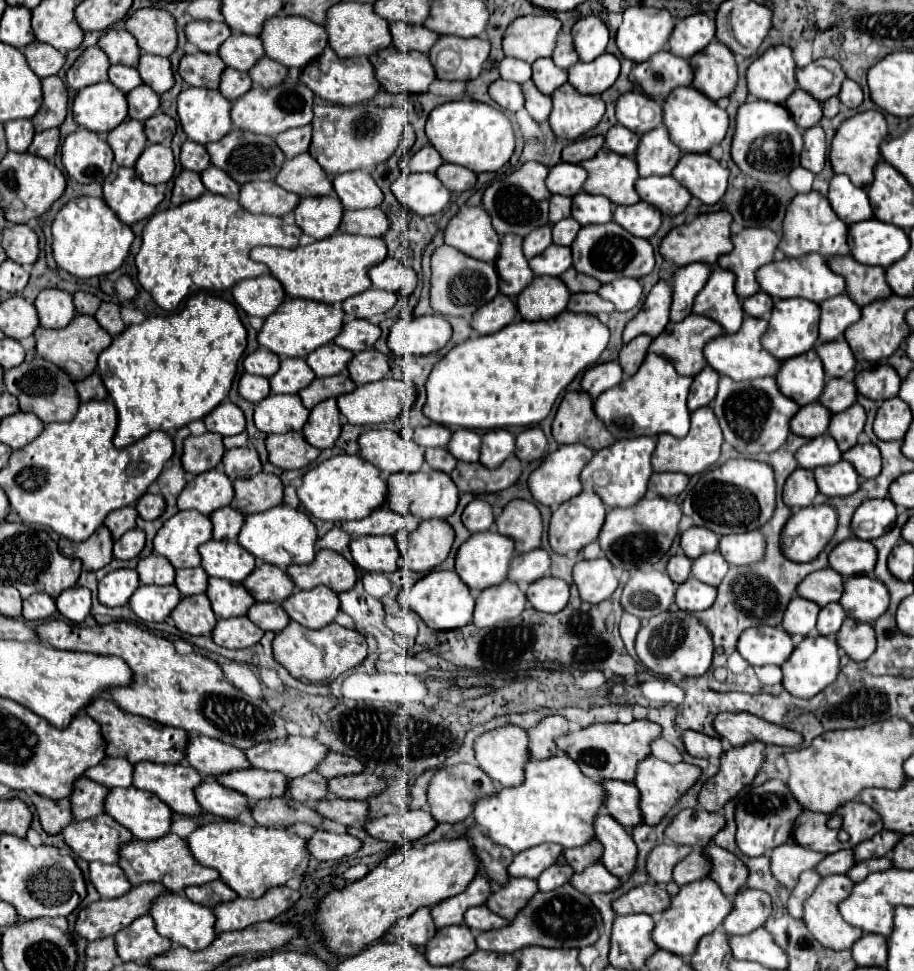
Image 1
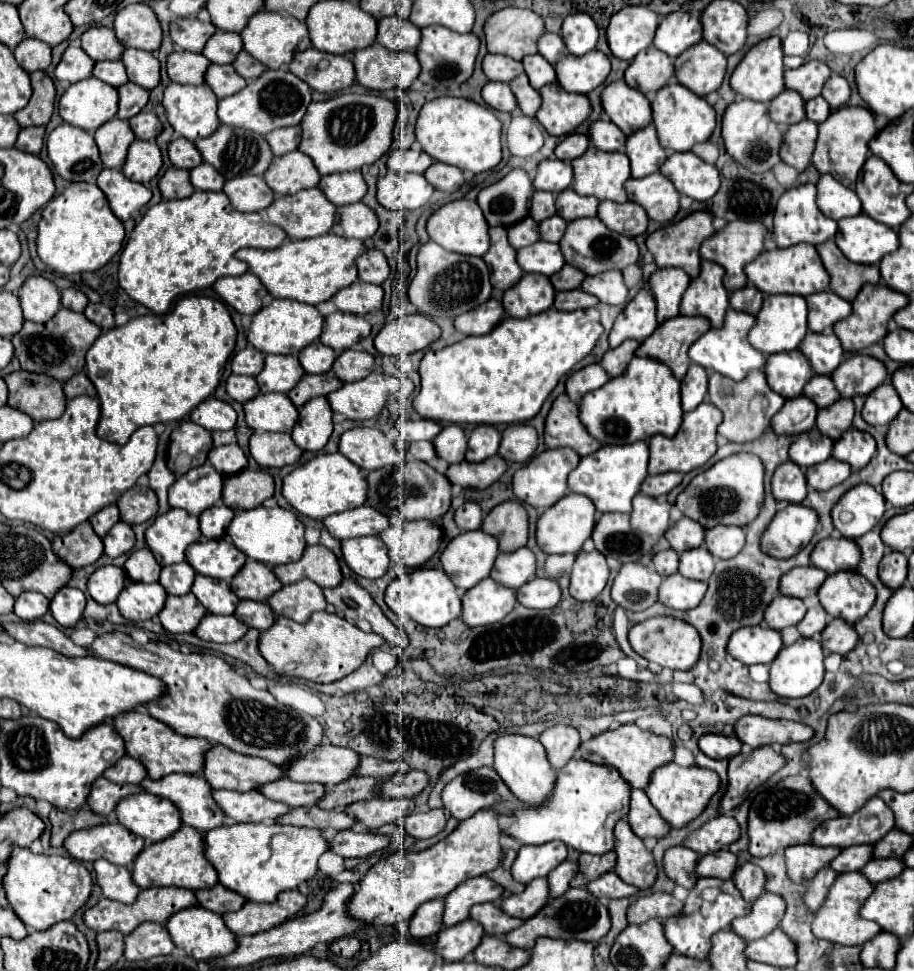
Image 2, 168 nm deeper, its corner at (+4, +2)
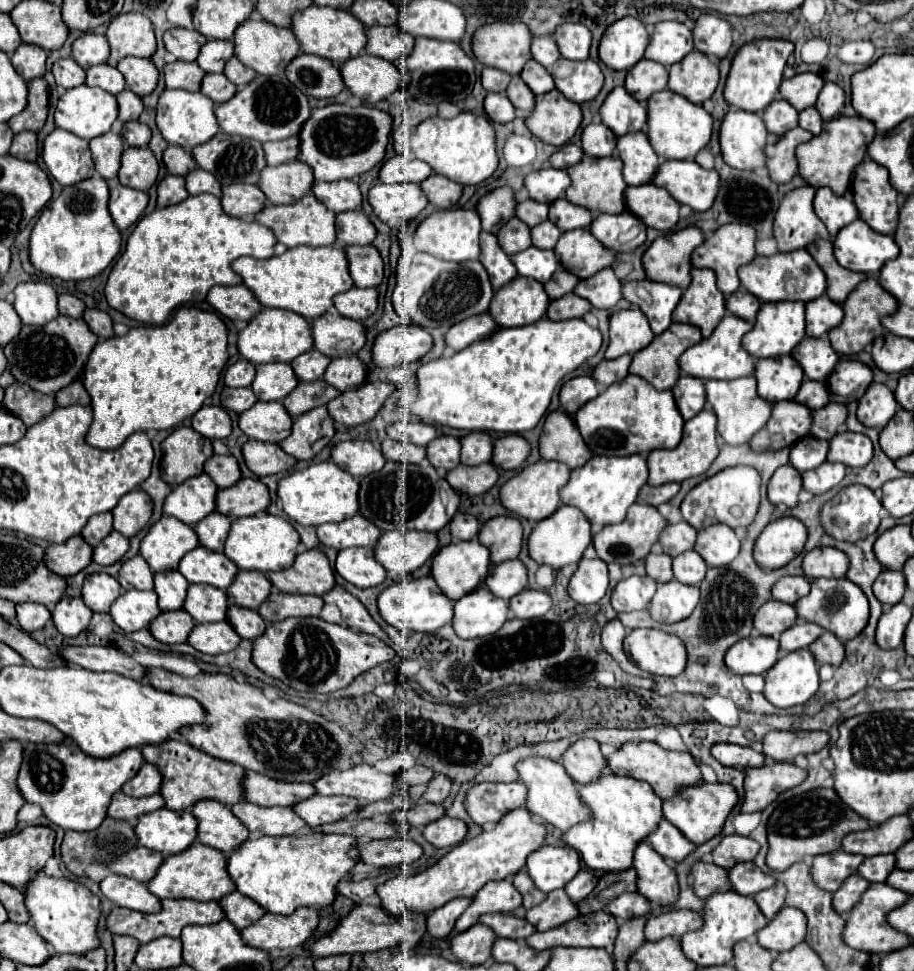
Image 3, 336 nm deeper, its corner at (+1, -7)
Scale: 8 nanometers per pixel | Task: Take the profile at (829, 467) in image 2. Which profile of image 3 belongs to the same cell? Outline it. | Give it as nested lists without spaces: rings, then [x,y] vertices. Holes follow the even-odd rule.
[[[825,461],[823,465],[819,465],[819,469],[803,473],[803,489],[807,489],[813,495],[821,495],[837,487],[845,475],[847,475],[845,465],[835,465],[835,463]]]

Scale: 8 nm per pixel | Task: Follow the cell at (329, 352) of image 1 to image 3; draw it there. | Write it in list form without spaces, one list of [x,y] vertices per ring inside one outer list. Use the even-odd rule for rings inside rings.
[[[311,349],[303,355],[299,355],[297,359],[293,359],[291,367],[299,381],[317,381],[323,377],[329,363],[331,363],[331,359],[327,359],[327,355],[319,353],[317,349]]]

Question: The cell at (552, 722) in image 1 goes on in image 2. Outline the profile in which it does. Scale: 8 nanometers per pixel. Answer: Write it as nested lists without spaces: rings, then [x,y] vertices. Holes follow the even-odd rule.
[[[556,724],[544,730],[540,734],[540,742],[546,748],[548,760],[556,770],[564,768],[564,764],[568,764],[568,760],[574,758],[574,754],[582,744],[578,730],[568,724]]]

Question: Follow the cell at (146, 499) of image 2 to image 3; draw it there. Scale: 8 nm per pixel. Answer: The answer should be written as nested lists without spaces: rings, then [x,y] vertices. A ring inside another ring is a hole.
[[[133,489],[123,495],[119,505],[113,509],[113,527],[125,537],[137,535],[153,515],[153,501],[143,489]]]

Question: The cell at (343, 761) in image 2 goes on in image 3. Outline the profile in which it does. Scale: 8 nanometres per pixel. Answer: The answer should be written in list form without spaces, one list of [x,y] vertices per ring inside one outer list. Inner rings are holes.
[[[359,763],[345,771],[333,769],[313,781],[313,787],[319,795],[349,795],[363,805],[385,799],[399,789],[395,775],[381,773],[369,763]]]

